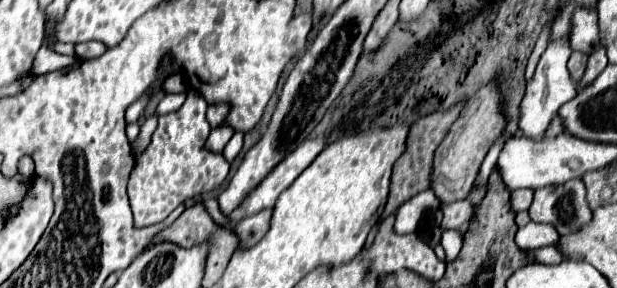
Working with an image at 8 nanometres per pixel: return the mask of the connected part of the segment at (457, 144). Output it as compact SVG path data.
M489 83L487 87L479 89L463 107L459 119L451 125L447 131L443 143L435 151L433 159L433 173L431 173L431 189L435 191L441 205L455 203L467 199L471 193L473 181L479 173L479 167L489 151L489 147L501 137L501 131L505 129L505 117L501 115L497 85Z

